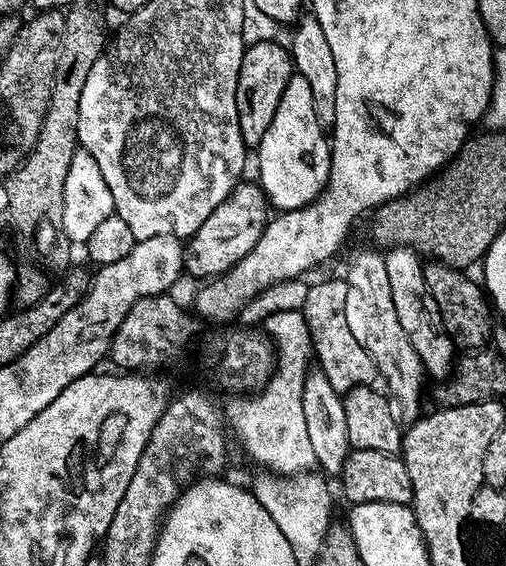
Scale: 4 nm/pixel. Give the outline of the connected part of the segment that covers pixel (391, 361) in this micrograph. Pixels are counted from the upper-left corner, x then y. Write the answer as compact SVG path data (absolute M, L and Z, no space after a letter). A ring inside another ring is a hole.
M378 249L375 250L355 250L347 262L345 279L348 300L345 315L349 331L353 332L353 336L361 342L361 347L375 361L382 381L387 381L388 388L395 393L394 401L403 405L403 414L407 420L414 420L421 414L419 397L423 394L425 371L413 344L409 344L409 336L405 336L405 328L401 328L401 320L397 320L393 292L389 292L389 274L385 272L385 257Z

